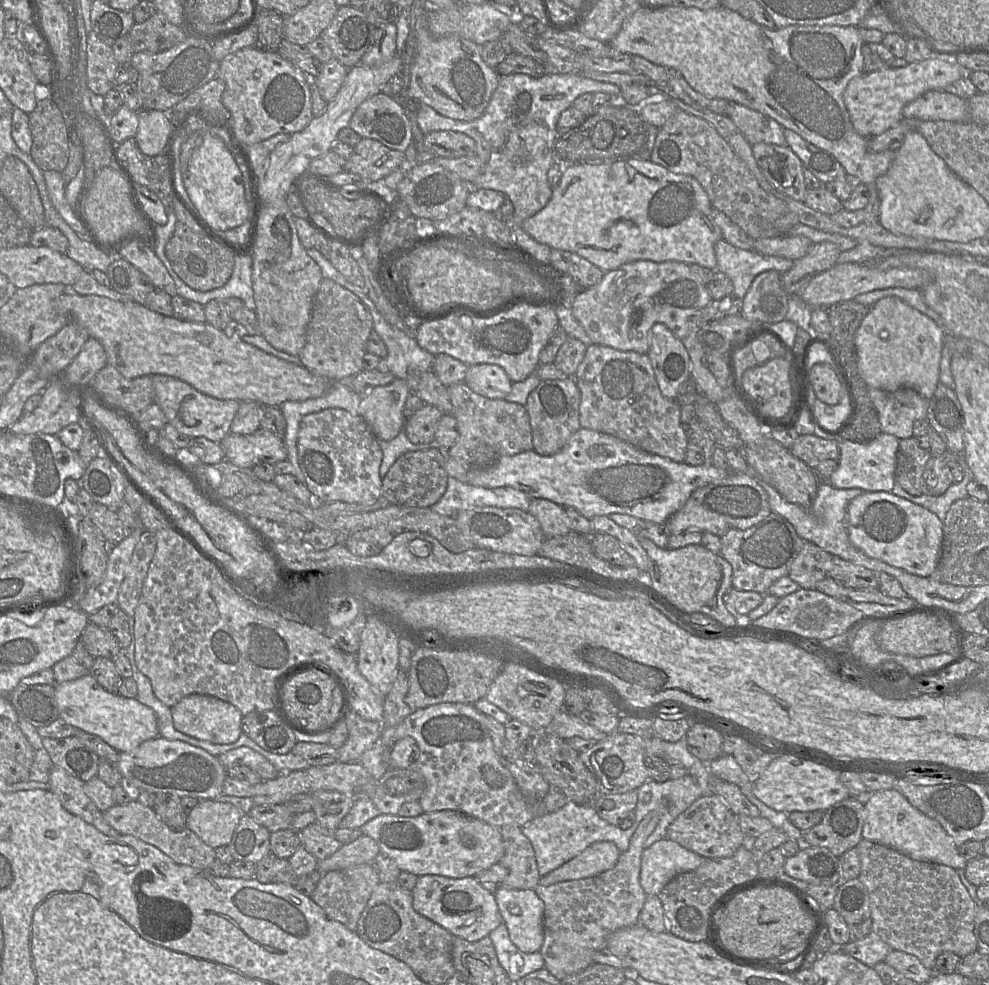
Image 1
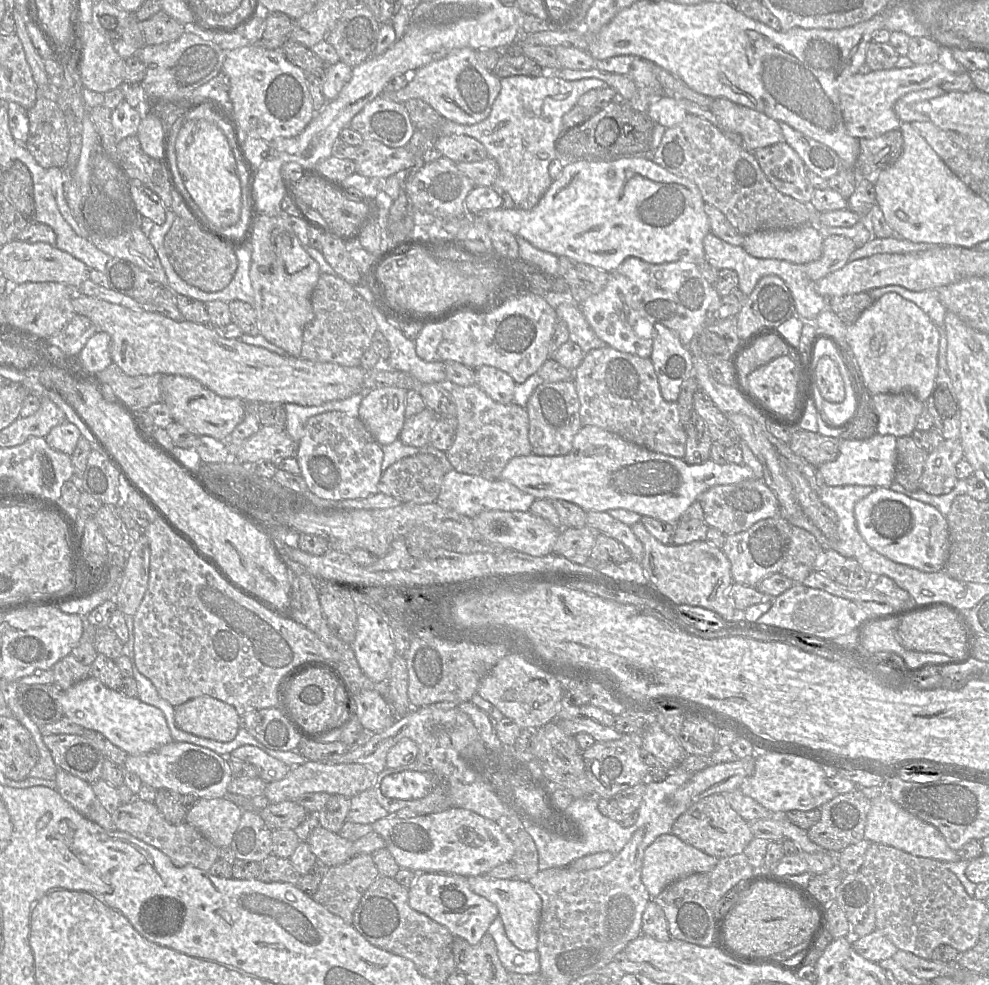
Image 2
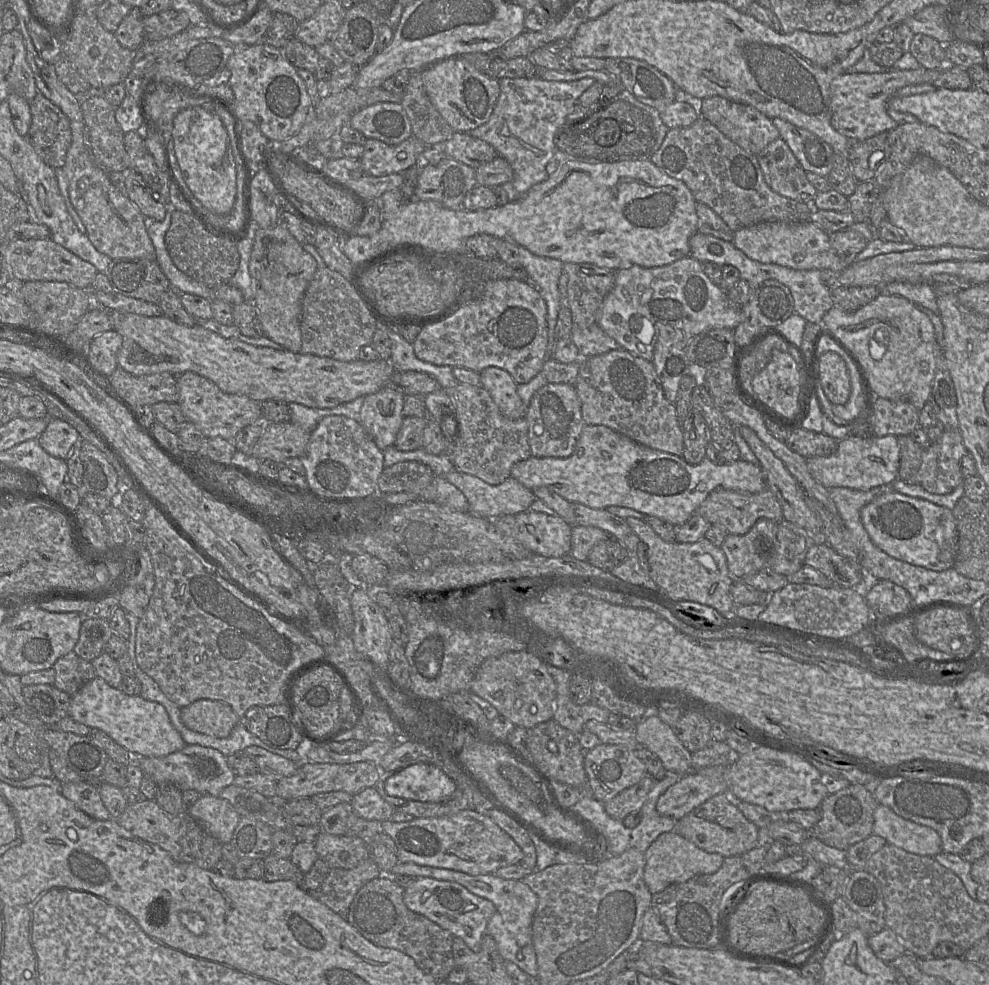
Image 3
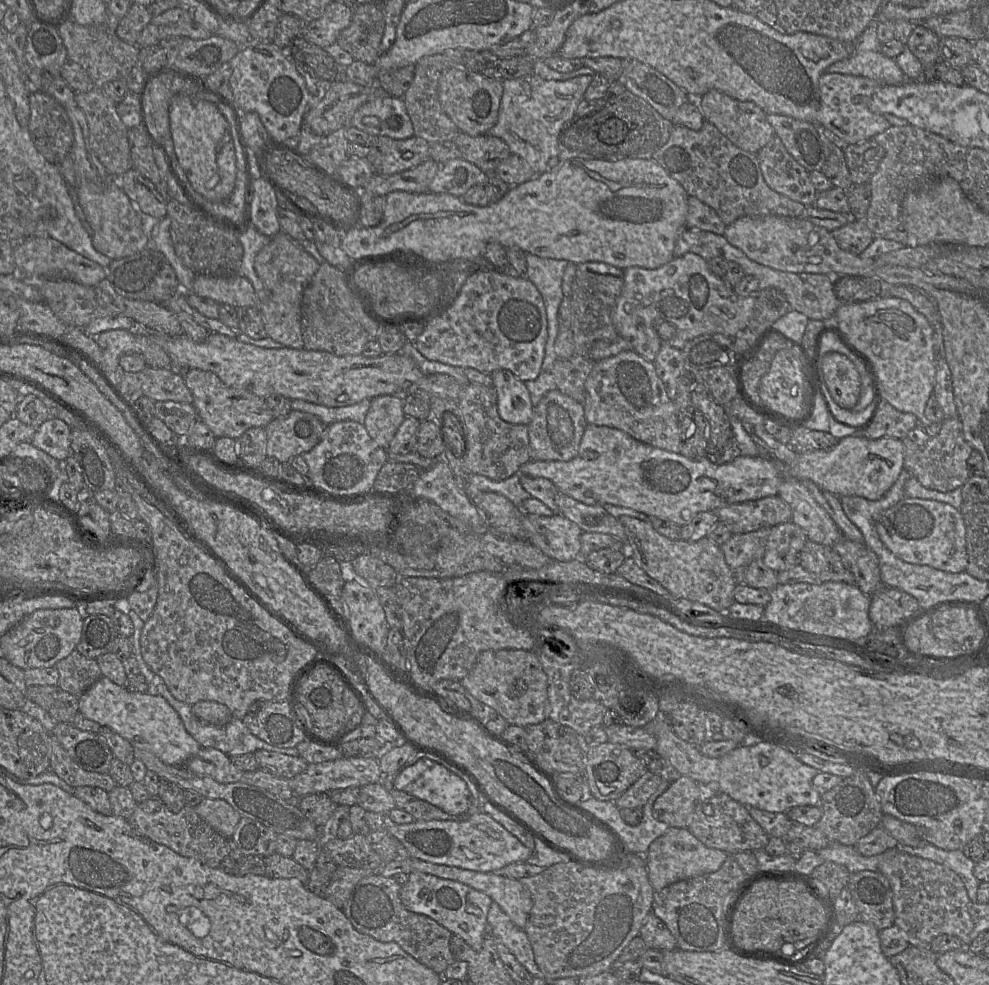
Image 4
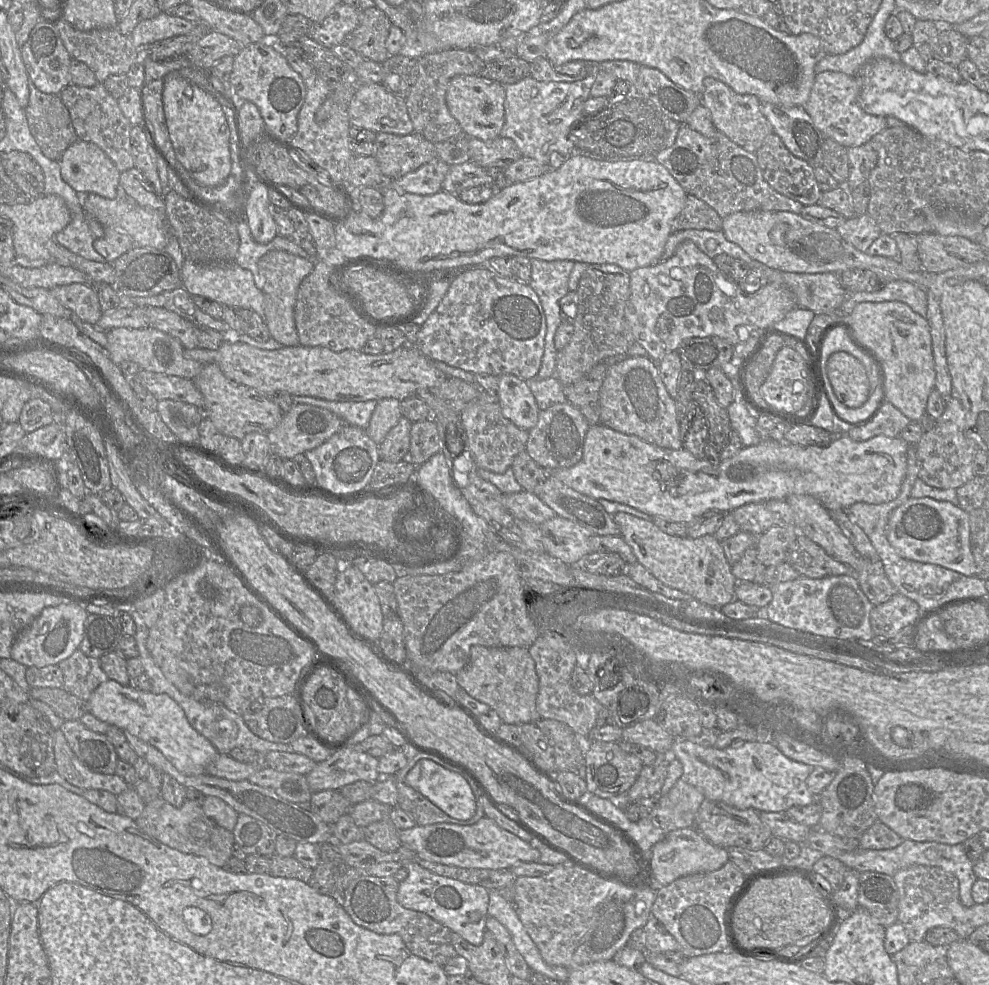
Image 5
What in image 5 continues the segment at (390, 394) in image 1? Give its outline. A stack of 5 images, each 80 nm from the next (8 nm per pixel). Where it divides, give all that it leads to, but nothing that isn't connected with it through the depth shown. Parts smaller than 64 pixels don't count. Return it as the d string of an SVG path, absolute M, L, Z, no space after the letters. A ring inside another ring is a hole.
M394 398L382 399L377 402L365 431L374 443L379 445L401 417L399 400Z

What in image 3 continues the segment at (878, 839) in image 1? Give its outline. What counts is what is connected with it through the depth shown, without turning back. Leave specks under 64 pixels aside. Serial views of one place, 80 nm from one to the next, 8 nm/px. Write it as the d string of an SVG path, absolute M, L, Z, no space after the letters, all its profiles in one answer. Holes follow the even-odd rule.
M881 804L874 811L873 834L909 853L934 857L943 852L941 838L933 828L906 820Z

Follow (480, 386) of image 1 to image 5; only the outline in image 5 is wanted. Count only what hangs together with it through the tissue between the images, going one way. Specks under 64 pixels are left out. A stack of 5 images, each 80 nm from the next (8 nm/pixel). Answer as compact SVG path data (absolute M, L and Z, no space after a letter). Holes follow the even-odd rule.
M512 374L498 377L497 396L505 418L526 431L538 422L539 408L528 382Z

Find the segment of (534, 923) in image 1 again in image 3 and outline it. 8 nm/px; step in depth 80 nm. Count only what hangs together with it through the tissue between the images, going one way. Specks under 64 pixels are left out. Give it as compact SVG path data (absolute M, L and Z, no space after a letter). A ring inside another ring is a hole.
M399 862L391 874L404 874L410 877L429 877L461 884L471 893L491 901L502 916L503 922L509 933L514 937L520 947L532 943L532 924L538 906L538 896L522 880L499 878L494 874L469 875L464 872L418 865L412 862Z

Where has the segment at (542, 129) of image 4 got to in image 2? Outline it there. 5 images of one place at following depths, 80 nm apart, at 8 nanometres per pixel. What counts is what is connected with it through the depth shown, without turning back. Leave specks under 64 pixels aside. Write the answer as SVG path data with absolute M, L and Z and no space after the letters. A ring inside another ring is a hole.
M552 73L538 77L509 76L501 78L500 84L500 93L485 120L474 125L462 125L440 115L436 137L451 134L468 135L481 142L489 157L495 159L499 165L499 175L492 187L507 192L515 208L531 210L552 183L548 167L558 157L555 141L564 130L562 117L577 104L584 93L609 86L596 78L568 81Z

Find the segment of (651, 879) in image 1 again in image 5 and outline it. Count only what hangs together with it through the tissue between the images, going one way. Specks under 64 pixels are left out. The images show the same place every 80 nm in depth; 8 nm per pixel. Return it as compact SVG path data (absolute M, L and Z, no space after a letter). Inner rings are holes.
M694 827L667 833L662 840L652 847L650 853L647 852L645 858L648 874L654 887L664 887L687 875L716 871L730 860L729 853L725 848L710 843Z

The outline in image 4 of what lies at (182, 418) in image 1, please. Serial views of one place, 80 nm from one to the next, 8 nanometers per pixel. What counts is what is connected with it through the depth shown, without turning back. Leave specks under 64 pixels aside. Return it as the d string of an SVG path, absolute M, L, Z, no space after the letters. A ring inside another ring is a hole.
M189 369L183 379L191 391L197 417L213 432L216 438L239 438L250 428L265 428L274 416L266 405L265 398L260 398L244 389L225 385L214 373L200 369Z

